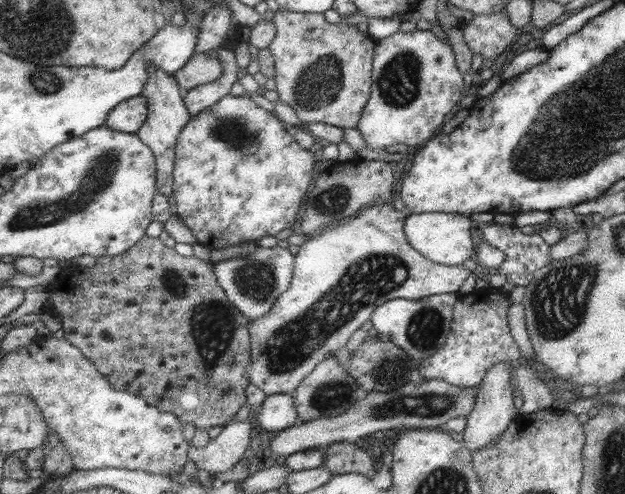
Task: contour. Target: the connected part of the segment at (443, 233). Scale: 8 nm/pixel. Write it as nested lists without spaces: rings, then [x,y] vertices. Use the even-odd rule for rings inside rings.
[[[422,212],[409,215],[405,220],[405,235],[409,243],[418,252],[436,262],[446,266],[462,265],[474,252],[472,236],[470,236],[470,218],[464,215],[446,214],[446,212]]]

